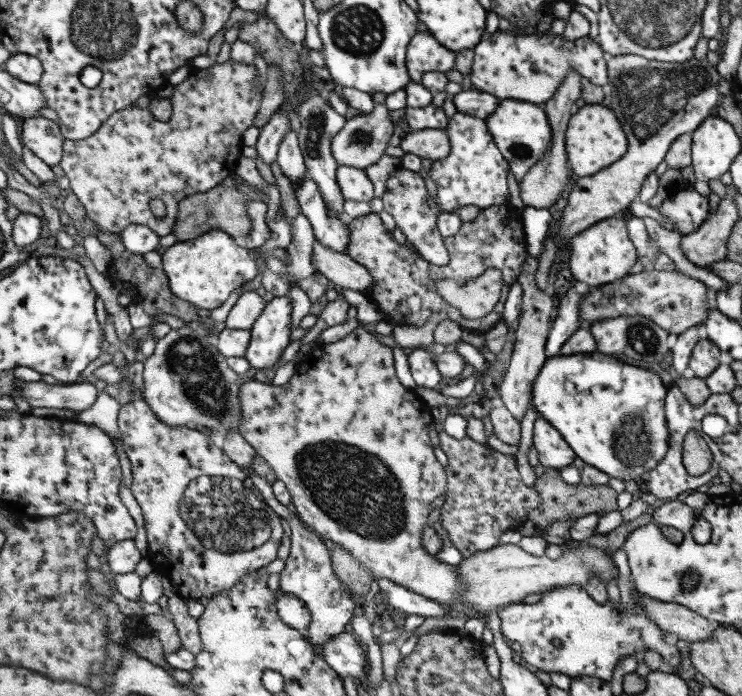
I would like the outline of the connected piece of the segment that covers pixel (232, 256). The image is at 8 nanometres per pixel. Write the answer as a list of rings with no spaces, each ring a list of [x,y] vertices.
[[[209,230],[194,240],[170,245],[160,254],[160,268],[167,277],[173,296],[193,304],[196,308],[211,310],[221,306],[227,296],[257,275],[255,261],[246,249],[239,248],[225,232]]]

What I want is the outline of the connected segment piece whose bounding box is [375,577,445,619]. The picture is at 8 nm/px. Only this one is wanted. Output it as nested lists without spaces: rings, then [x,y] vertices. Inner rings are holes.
[[[378,577],[375,582],[379,591],[386,596],[386,602],[401,614],[419,615],[425,619],[445,616],[441,604],[432,602],[399,584],[394,584],[387,578]]]

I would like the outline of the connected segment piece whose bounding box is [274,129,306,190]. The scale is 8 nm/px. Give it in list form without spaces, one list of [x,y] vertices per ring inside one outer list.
[[[291,129],[280,141],[274,161],[279,165],[283,176],[287,177],[292,190],[302,184],[306,176],[306,167],[298,148],[296,133]]]

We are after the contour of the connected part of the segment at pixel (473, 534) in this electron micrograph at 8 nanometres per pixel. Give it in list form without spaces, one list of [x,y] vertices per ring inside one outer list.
[[[443,431],[438,432],[438,446],[447,457],[445,466],[445,499],[439,508],[439,524],[448,534],[448,540],[461,553],[463,559],[469,558],[473,552],[485,552],[499,544],[499,536],[505,530],[521,528],[526,524],[526,516],[532,514],[541,504],[539,494],[534,487],[526,487],[517,473],[515,457],[502,454],[487,444],[477,444],[466,436],[457,440],[447,436]]]

